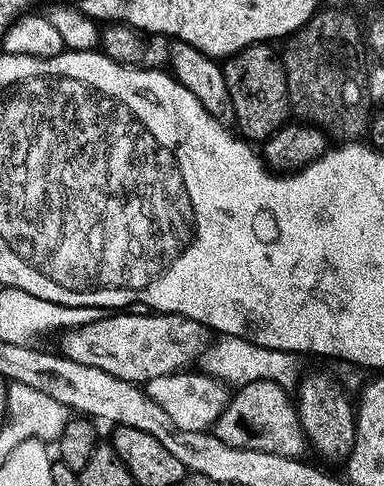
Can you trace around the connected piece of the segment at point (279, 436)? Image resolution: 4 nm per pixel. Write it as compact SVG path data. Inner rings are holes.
M272 380L246 382L231 393L224 412L220 412L217 422L212 427L212 433L232 448L302 458L307 453L308 441L298 419L295 399L286 394L289 394L287 387Z

